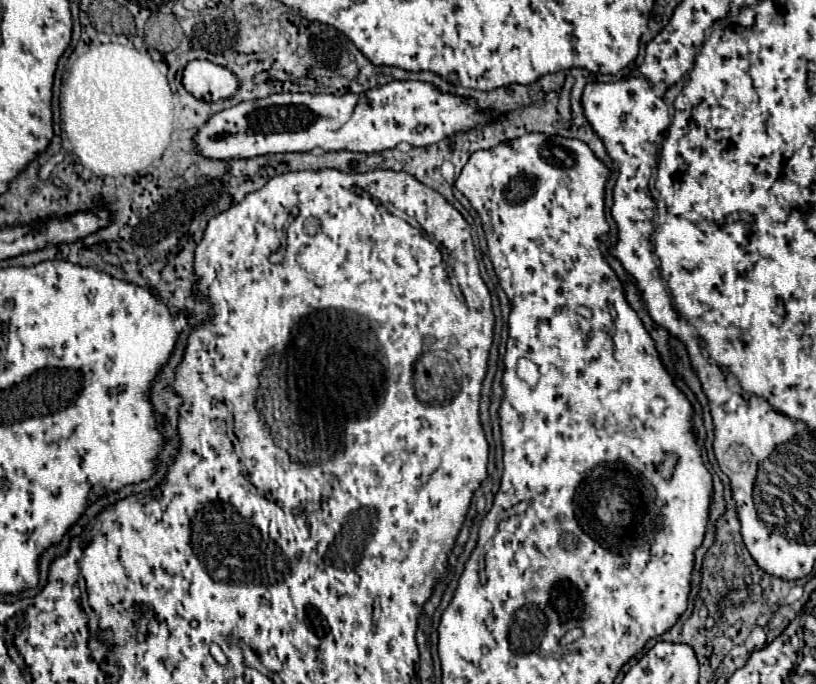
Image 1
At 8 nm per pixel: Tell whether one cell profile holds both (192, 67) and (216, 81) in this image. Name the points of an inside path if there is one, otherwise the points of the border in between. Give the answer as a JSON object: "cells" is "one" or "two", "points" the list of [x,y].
{"cells":"one","points":[[204,72]]}

